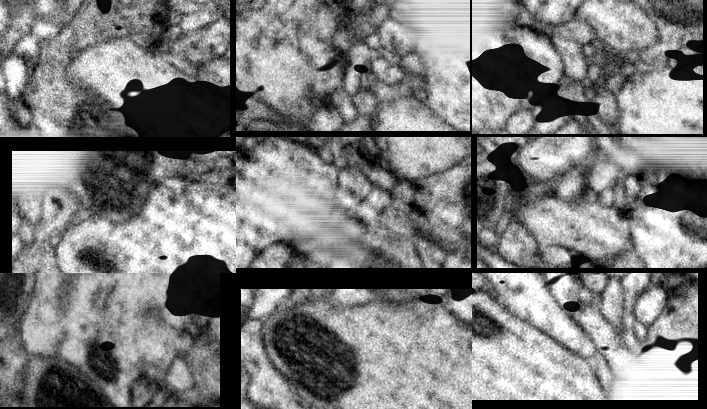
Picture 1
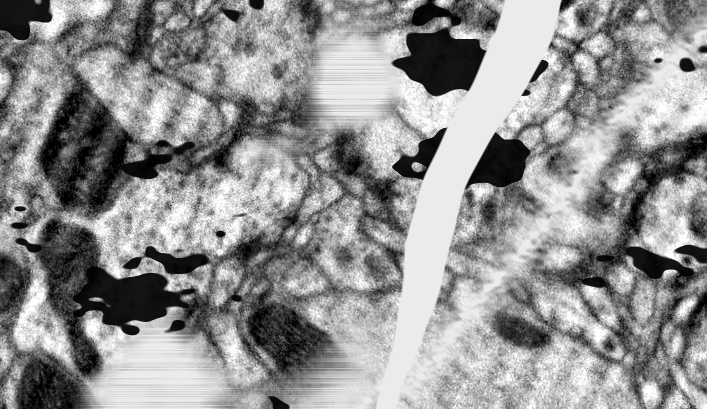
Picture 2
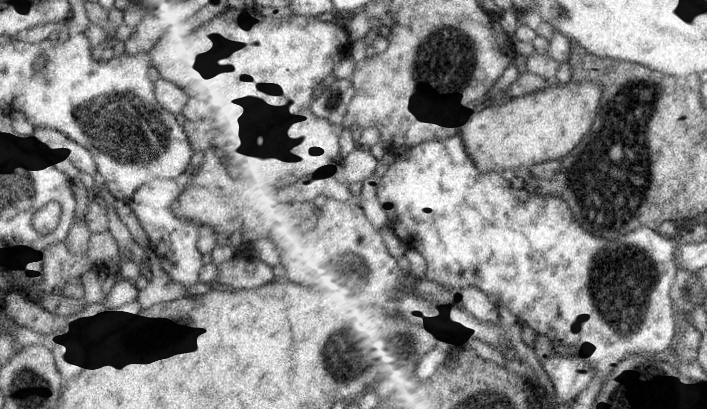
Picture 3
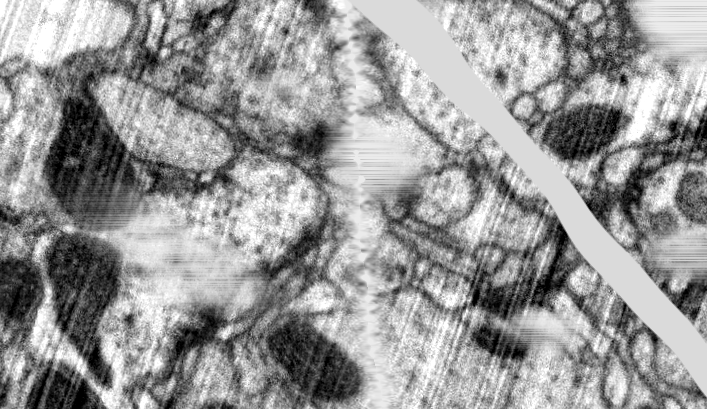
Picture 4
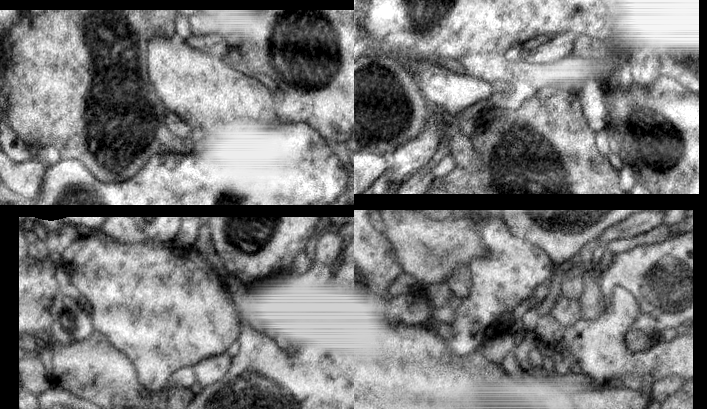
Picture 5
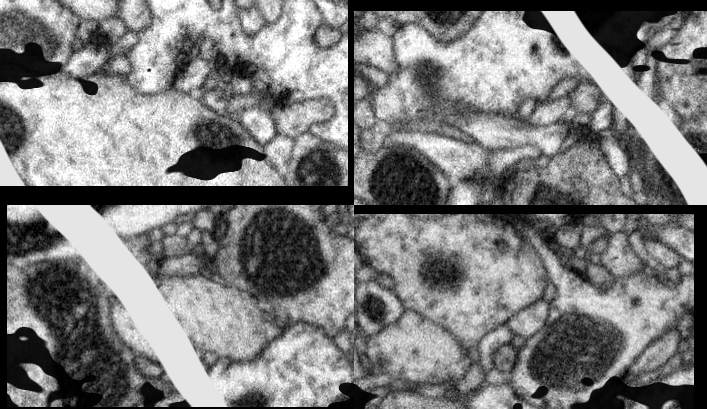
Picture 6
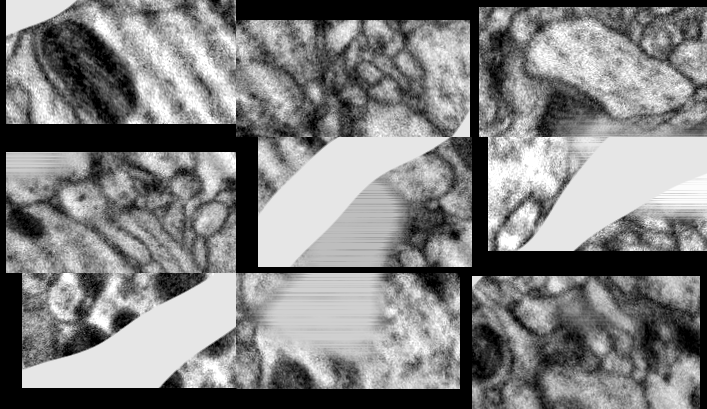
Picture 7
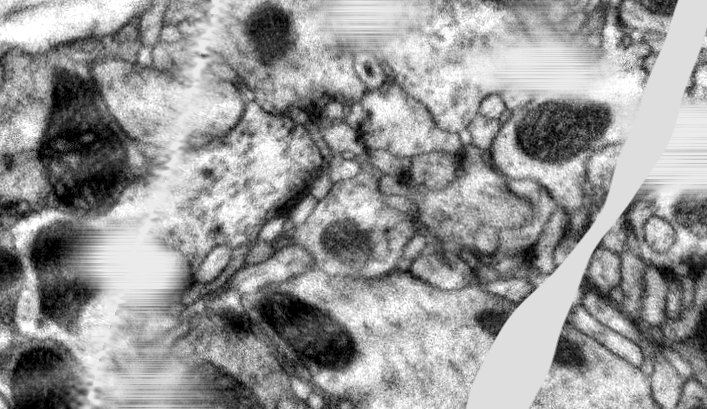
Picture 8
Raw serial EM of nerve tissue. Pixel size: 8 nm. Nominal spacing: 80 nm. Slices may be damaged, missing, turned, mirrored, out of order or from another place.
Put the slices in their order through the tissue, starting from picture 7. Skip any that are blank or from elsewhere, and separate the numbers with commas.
7, 1, 2, 4, 8, 3, 5, 6

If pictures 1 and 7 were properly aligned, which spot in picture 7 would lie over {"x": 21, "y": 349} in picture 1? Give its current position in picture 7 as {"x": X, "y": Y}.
{"x": 45, "y": 310}

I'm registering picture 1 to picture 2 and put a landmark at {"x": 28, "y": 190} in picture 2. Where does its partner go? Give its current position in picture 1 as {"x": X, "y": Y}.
{"x": 58, "y": 201}

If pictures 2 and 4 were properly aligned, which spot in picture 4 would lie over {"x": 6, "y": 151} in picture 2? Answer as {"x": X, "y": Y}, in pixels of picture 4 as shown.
{"x": 13, "y": 170}

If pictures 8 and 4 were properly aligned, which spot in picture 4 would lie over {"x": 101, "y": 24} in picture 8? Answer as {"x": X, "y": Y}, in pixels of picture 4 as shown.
{"x": 106, "y": 44}

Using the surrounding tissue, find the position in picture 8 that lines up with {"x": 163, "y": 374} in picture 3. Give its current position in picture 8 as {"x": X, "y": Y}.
{"x": 567, "y": 396}

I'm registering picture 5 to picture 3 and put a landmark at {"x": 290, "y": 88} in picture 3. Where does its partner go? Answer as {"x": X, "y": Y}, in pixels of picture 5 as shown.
{"x": 115, "y": 314}

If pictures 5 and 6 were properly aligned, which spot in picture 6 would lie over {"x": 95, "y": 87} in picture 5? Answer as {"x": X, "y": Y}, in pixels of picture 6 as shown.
{"x": 59, "y": 350}

